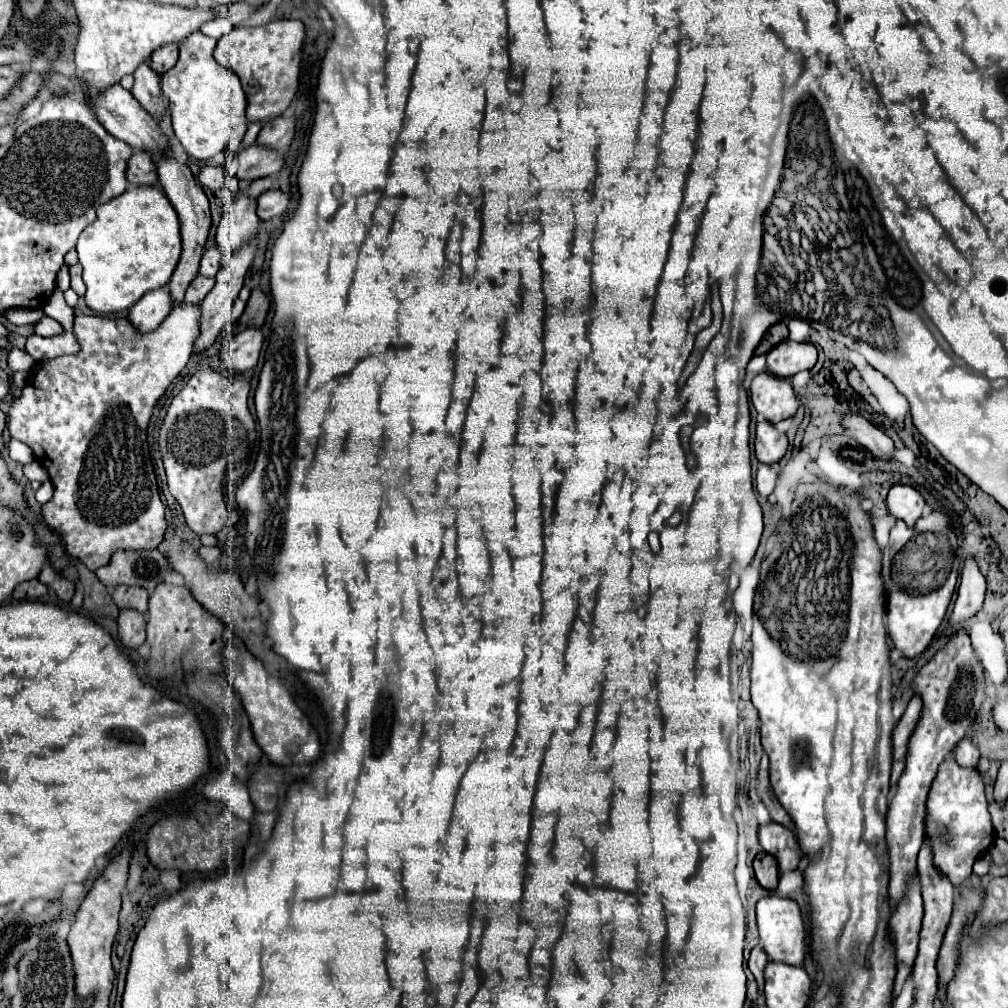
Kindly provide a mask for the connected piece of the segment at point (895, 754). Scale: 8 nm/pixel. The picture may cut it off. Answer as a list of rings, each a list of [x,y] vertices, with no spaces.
[[[912,697],[912,701],[908,703],[902,719],[898,721],[894,733],[892,733],[892,777],[890,777],[890,799],[896,791],[896,781],[900,779],[902,771],[904,771],[904,761],[906,761],[906,747],[908,747],[908,739],[916,727],[920,715],[920,701],[916,697]]]

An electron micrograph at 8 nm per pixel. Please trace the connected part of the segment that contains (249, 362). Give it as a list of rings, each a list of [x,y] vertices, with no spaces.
[[[248,327],[234,337],[234,343],[236,343],[236,349],[222,347],[222,363],[224,363],[224,367],[228,367],[236,373],[244,373],[258,363],[260,349],[264,343],[262,329]]]

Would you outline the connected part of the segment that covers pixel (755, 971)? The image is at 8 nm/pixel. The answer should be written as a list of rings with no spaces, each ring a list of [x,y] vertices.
[[[754,947],[752,953],[750,953],[750,959],[748,959],[748,967],[750,967],[752,975],[756,977],[760,991],[764,987],[764,969],[766,969],[766,963],[768,963],[768,955],[764,953],[764,949],[762,947]]]

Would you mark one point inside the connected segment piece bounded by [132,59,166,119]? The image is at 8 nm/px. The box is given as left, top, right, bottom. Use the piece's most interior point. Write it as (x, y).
(146, 89)

